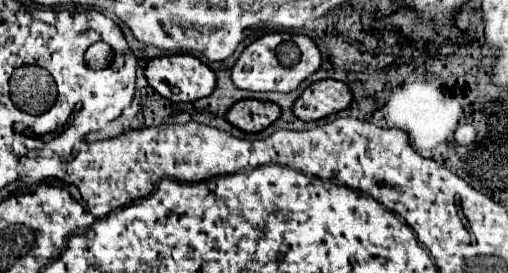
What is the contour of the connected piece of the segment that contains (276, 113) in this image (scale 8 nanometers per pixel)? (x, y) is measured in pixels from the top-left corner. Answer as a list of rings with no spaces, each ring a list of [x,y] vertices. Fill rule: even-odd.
[[[242,99],[228,109],[226,119],[240,131],[258,133],[258,131],[264,131],[268,125],[272,125],[280,115],[282,111],[276,103]]]

